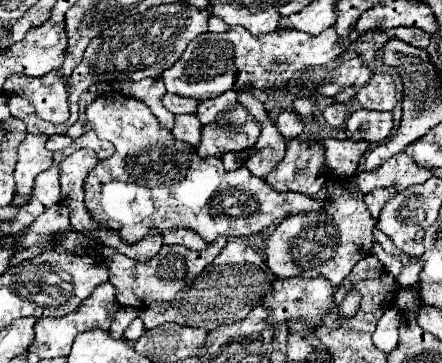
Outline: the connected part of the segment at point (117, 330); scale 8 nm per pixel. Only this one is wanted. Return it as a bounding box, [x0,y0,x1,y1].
[113,306,139,338]

